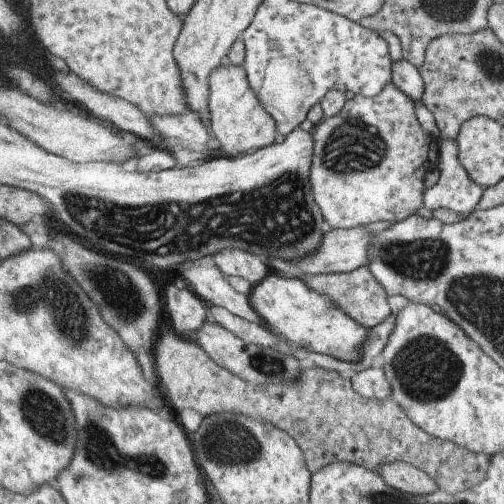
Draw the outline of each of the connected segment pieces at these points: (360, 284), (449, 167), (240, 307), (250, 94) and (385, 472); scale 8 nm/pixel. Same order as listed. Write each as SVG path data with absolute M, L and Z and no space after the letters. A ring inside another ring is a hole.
M365 265L358 266L346 273L311 275L303 282L317 295L327 296L342 313L348 315L364 329L379 324L390 313L385 291L375 282Z
M437 139L436 144L436 156L440 159L438 177L431 188L425 188L423 206L431 211L445 207L466 216L474 210L483 188L468 177L461 163L451 160L458 154L455 140Z
M211 255L185 261L179 273L209 306L223 307L247 320L265 324L253 308L249 296L231 286L228 277L216 265Z
M225 63L213 72L210 80L211 132L229 157L252 153L271 146L277 138L276 119L265 110L251 88L245 67Z
M383 463L375 472L391 489L406 495L421 497L439 489L424 471L409 463Z

